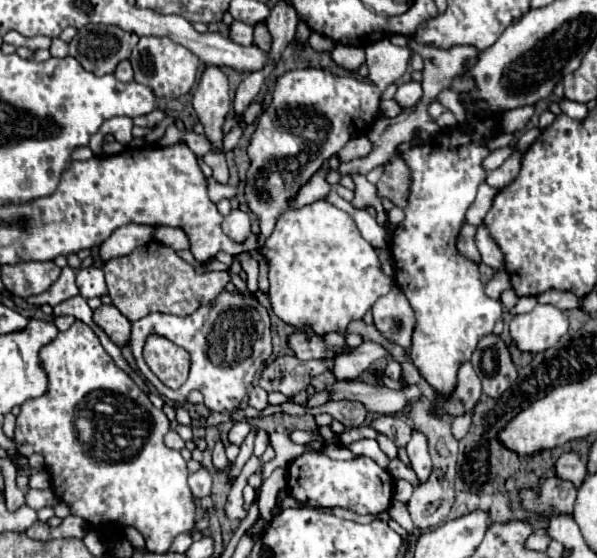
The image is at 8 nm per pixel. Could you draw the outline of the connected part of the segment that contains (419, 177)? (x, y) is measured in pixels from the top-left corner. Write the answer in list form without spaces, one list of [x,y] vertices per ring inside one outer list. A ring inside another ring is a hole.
[[[469,114],[469,120],[473,124],[473,132],[469,134],[463,134],[457,126],[429,144],[403,152],[413,182],[405,220],[391,236],[395,282],[405,292],[417,318],[409,356],[421,376],[443,396],[453,392],[457,368],[471,358],[477,342],[491,334],[495,322],[503,318],[501,304],[483,292],[477,264],[457,250],[457,236],[465,224],[465,212],[475,200],[477,186],[487,176],[481,166],[489,154],[487,140],[499,130],[497,118],[473,118]]]

